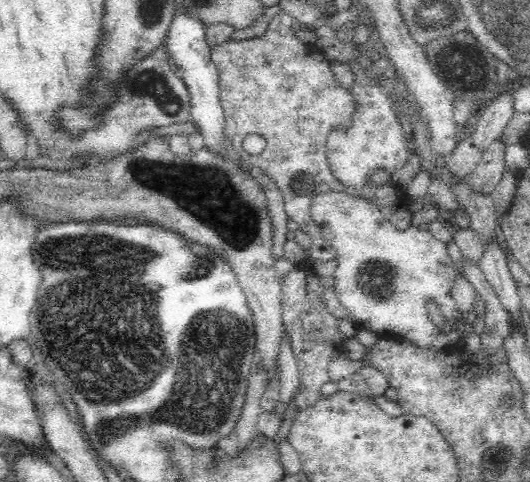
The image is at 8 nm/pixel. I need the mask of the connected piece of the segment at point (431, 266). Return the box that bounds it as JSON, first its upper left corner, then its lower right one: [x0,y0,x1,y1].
[309,192,456,348]

